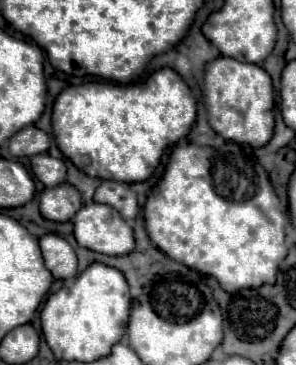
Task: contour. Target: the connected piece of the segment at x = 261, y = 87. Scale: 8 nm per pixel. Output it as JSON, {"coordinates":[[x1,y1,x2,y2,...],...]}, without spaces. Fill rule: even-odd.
{"coordinates":[[219,56,205,68,203,94,209,112,209,124,219,136,237,144,249,144,253,148,261,148,271,140,275,126,275,90,271,76,261,66]]}

